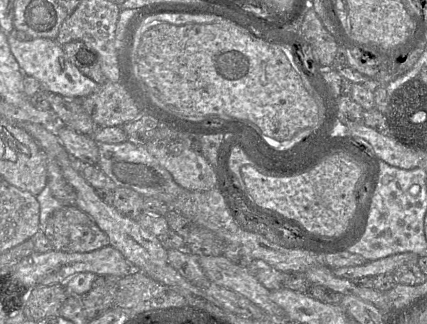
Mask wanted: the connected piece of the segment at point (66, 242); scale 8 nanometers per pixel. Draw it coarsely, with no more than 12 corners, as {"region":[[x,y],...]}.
{"region":[[75,205],[47,219],[53,250],[86,253],[108,236]]}

